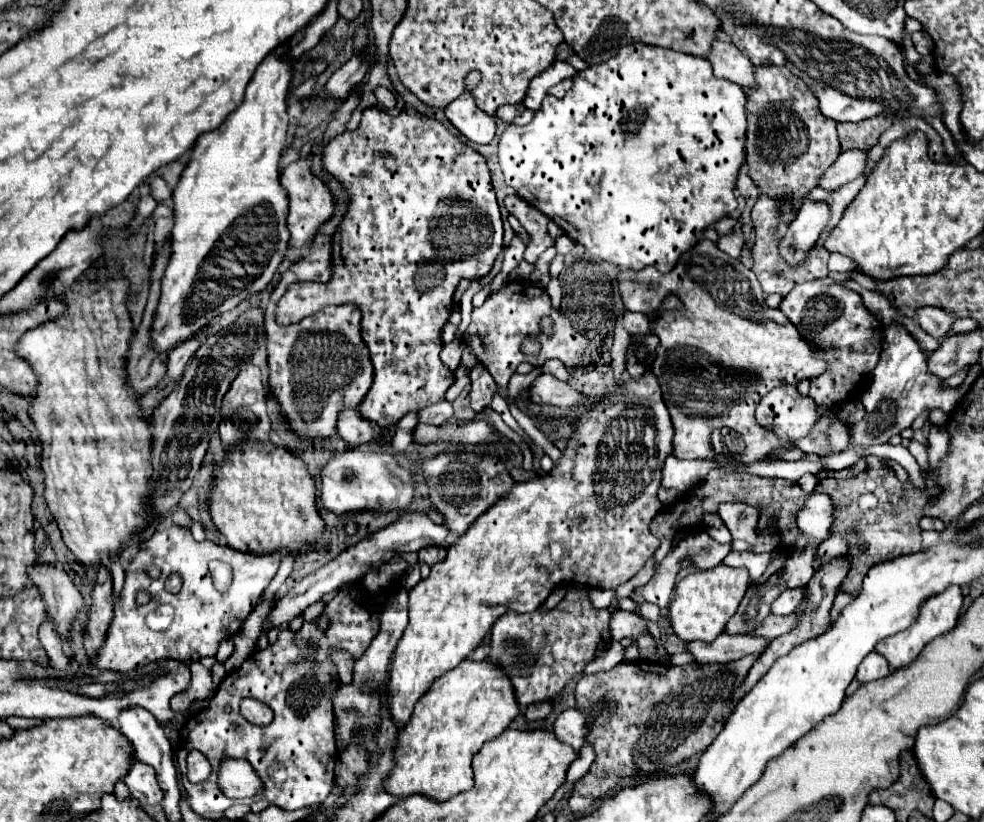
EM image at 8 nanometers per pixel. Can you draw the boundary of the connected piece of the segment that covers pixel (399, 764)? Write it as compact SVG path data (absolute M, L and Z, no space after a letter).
M465 658L461 666L437 678L415 704L409 724L397 736L395 768L383 784L385 790L397 796L425 794L435 800L447 800L469 790L473 786L471 756L487 740L507 730L517 714L519 704L505 670L487 658L481 662Z

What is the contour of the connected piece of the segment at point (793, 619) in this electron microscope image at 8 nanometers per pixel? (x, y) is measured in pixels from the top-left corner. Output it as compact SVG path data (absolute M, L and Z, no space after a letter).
M793 612L789 616L773 616L769 614L769 618L765 618L765 622L761 622L761 626L749 634L753 636L763 636L763 638L779 638L783 634L787 634L789 630L793 630L793 626L797 626L797 622L801 620L801 612Z

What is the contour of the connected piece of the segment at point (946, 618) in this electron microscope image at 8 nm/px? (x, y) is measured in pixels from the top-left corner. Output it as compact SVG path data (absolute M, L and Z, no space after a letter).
M949 586L949 590L929 598L929 602L925 602L921 606L921 614L919 614L919 620L913 622L913 626L909 626L909 630L903 630L891 638L885 638L881 642L877 642L875 646L875 652L885 656L885 660L889 662L889 668L891 670L899 670L899 668L905 668L909 666L917 656L919 652L925 648L925 644L929 644L933 638L941 636L941 634L947 634L949 630L953 630L953 626L957 624L959 620L959 608L963 604L963 594L961 594L961 588L959 586Z

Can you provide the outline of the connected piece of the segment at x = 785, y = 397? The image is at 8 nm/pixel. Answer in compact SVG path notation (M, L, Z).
M781 386L761 398L755 418L761 426L795 442L819 420L815 408L817 406L811 398L801 398L795 388Z

